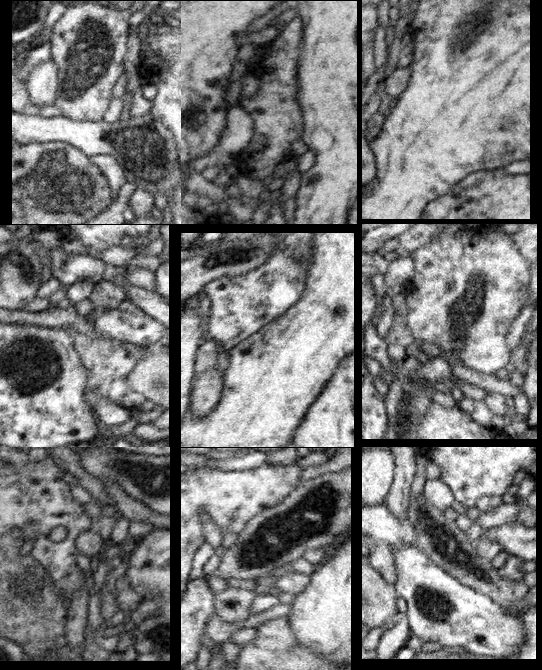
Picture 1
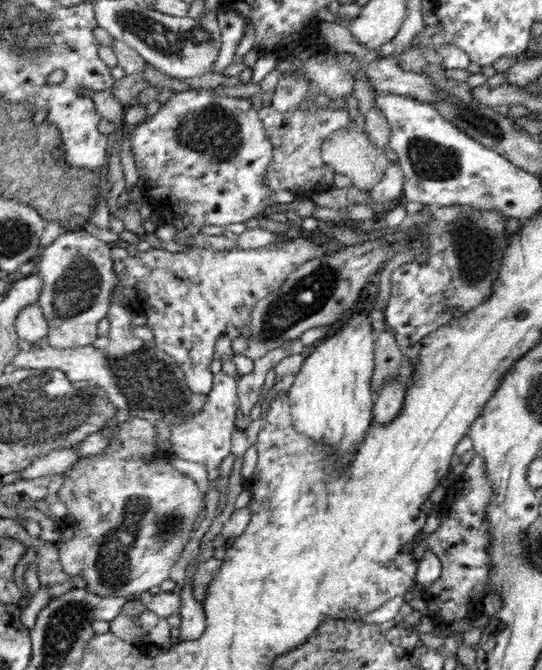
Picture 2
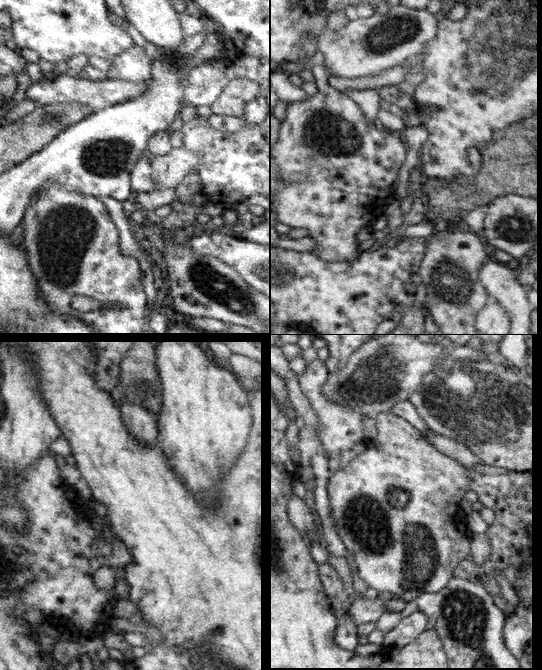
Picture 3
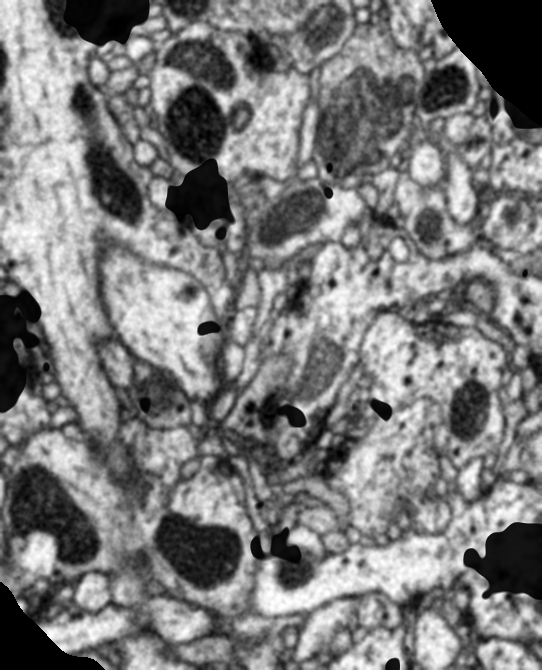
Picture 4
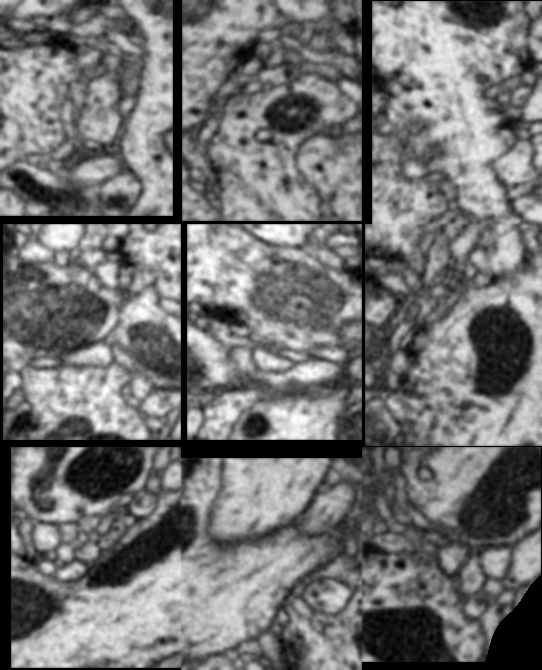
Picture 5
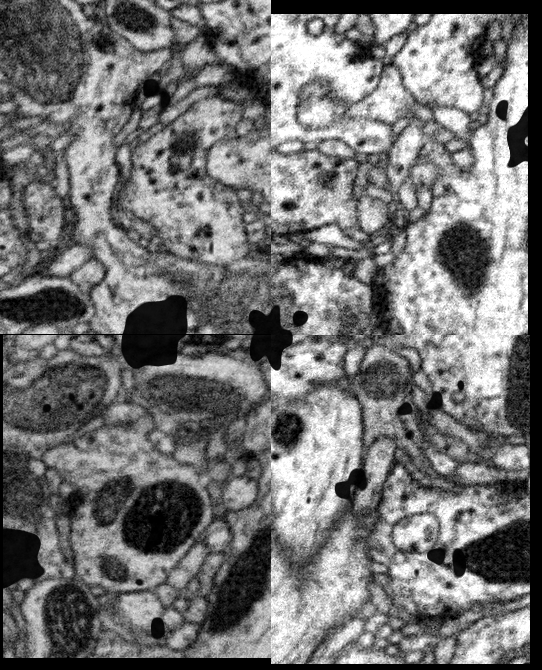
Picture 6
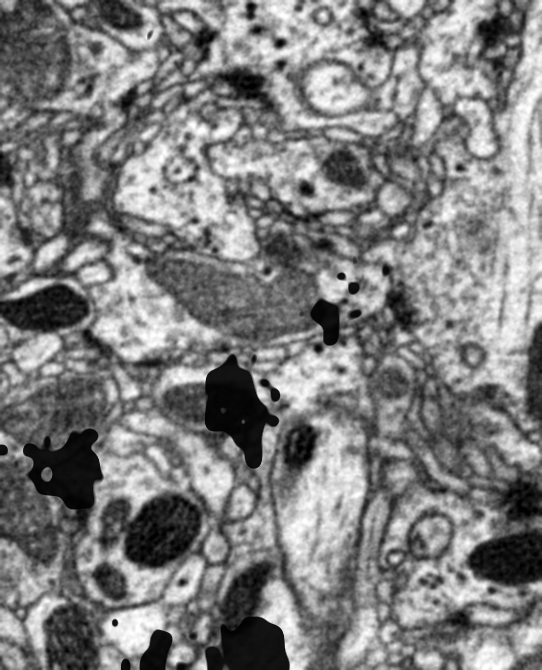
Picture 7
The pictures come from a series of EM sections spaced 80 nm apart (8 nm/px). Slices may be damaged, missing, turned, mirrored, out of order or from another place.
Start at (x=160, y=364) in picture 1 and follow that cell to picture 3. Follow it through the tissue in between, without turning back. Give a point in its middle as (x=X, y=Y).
(x=168, y=171)

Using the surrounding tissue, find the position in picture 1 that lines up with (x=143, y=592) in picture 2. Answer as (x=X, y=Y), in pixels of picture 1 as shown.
(x=488, y=373)

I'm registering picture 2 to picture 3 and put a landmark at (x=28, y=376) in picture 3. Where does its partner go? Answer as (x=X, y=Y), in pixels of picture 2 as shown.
(x=497, y=372)

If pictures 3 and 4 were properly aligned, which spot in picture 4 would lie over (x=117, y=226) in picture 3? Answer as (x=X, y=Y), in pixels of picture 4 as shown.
(x=248, y=519)

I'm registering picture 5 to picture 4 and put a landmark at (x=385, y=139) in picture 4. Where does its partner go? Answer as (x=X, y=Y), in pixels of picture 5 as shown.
(x=54, y=275)

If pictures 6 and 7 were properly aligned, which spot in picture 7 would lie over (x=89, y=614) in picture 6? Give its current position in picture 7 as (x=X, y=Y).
(x=91, y=633)

